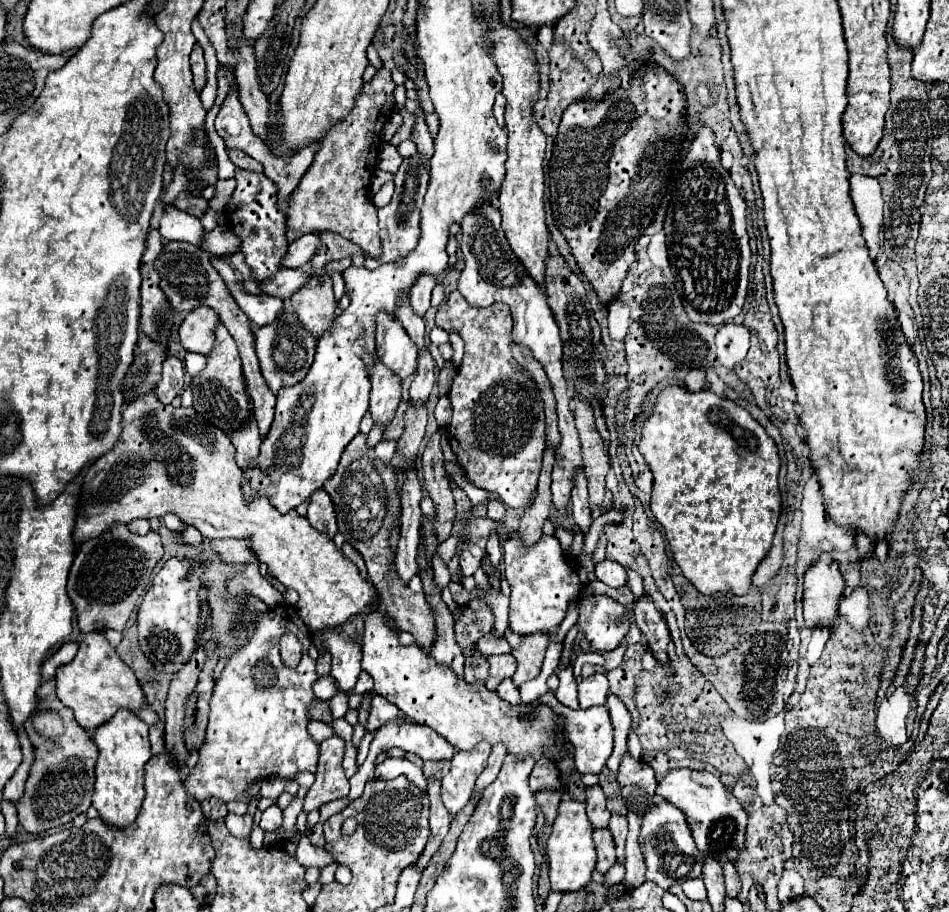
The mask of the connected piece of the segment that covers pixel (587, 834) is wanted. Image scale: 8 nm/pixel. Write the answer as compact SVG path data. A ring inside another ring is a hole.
M564 799L558 805L558 817L552 825L552 833L548 837L546 855L550 865L550 885L552 891L560 893L572 893L582 889L586 883L590 883L590 875L596 865L596 851L592 841L592 825L586 817L586 803L576 799Z

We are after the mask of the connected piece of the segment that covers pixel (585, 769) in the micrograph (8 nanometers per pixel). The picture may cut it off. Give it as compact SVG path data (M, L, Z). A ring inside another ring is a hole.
M552 691L544 693L539 699L544 701L546 705L550 705L554 711L558 711L560 715L566 717L566 737L568 741L574 745L574 763L576 763L576 769L578 773L586 775L586 773L592 773L592 775L600 775L608 757L612 755L612 723L610 723L610 715L608 715L608 709L606 705L602 707L590 707L590 709L568 709L564 707Z

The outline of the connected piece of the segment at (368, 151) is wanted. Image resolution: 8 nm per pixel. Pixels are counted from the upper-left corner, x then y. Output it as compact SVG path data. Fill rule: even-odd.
M378 69L374 79L364 83L362 93L356 97L352 113L336 125L320 143L314 163L304 173L300 185L292 193L286 211L286 237L296 241L304 233L334 231L344 239L356 243L366 255L380 255L378 217L376 207L370 203L370 179L376 167L376 153L382 141L382 127L394 109L396 83L388 69Z

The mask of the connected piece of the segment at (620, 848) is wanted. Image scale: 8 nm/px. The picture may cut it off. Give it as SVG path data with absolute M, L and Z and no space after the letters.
M612 815L610 825L608 825L614 841L616 841L616 855L618 855L618 863L624 865L626 863L626 855L624 855L624 845L626 845L626 835L628 835L628 821L622 815Z

